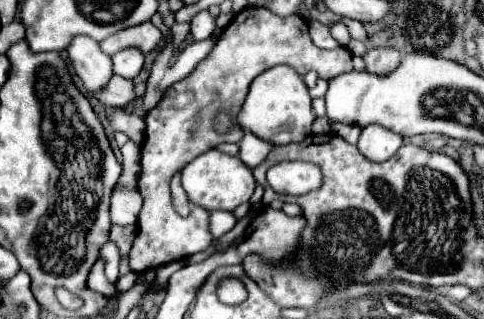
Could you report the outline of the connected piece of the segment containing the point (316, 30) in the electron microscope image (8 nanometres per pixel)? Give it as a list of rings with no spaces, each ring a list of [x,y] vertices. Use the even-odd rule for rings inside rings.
[[[318,21],[309,23],[309,34],[313,43],[322,49],[335,49],[339,47],[338,42],[330,35],[327,35],[329,27]]]

